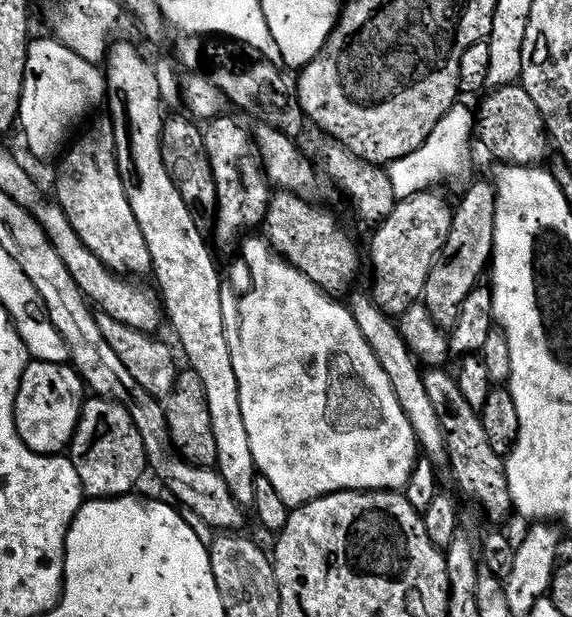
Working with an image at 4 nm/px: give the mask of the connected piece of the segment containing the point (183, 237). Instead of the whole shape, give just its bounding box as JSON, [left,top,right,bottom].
[105,42,257,508]

